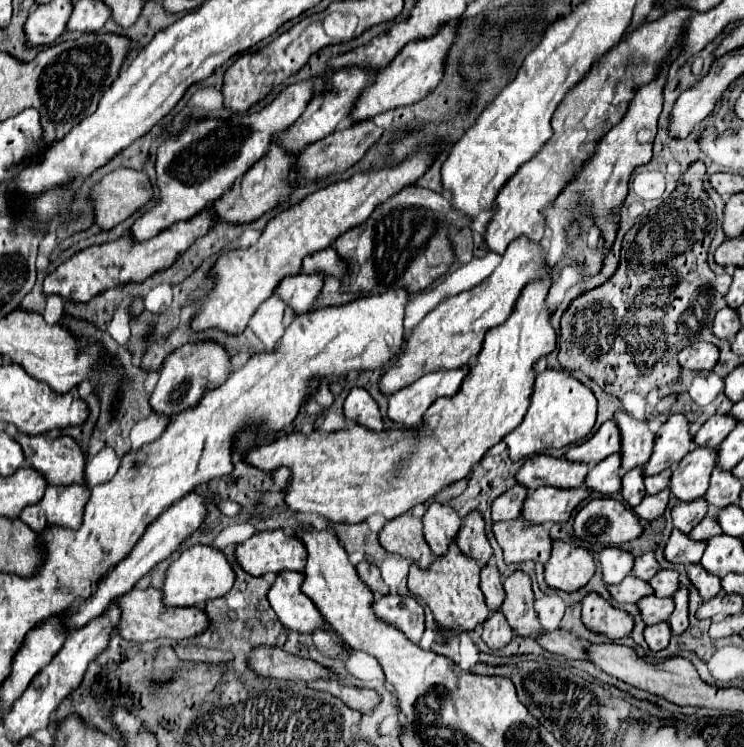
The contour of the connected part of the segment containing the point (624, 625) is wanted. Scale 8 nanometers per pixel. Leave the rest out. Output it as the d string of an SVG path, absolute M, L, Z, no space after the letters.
M597 592L587 594L581 604L583 604L583 624L589 626L591 630L603 632L611 640L631 634L635 626L633 616L625 610L611 606L611 602L599 596Z

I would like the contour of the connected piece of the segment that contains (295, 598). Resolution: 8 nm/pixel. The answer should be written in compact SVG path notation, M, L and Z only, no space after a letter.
M281 572L273 582L267 598L279 620L295 632L313 634L325 626L325 618L313 604L309 596L301 592L301 582L305 580L303 572Z

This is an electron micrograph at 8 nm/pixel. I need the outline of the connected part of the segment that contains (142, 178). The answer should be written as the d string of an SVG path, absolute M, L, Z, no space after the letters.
M117 168L93 186L95 222L109 230L129 218L153 198L153 186L145 170Z

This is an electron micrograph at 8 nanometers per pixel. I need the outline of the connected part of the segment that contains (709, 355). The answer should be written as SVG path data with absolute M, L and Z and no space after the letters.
M693 342L679 354L679 364L693 370L713 370L719 360L719 348L711 342Z

